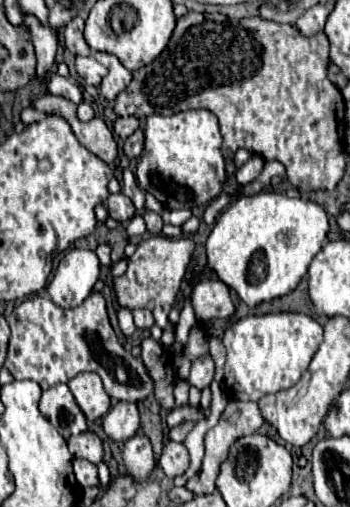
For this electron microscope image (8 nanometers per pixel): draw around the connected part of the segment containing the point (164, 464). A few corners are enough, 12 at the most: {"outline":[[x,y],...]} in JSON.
{"outline":[[167,441],[159,465],[169,479],[185,473],[185,445]]}

